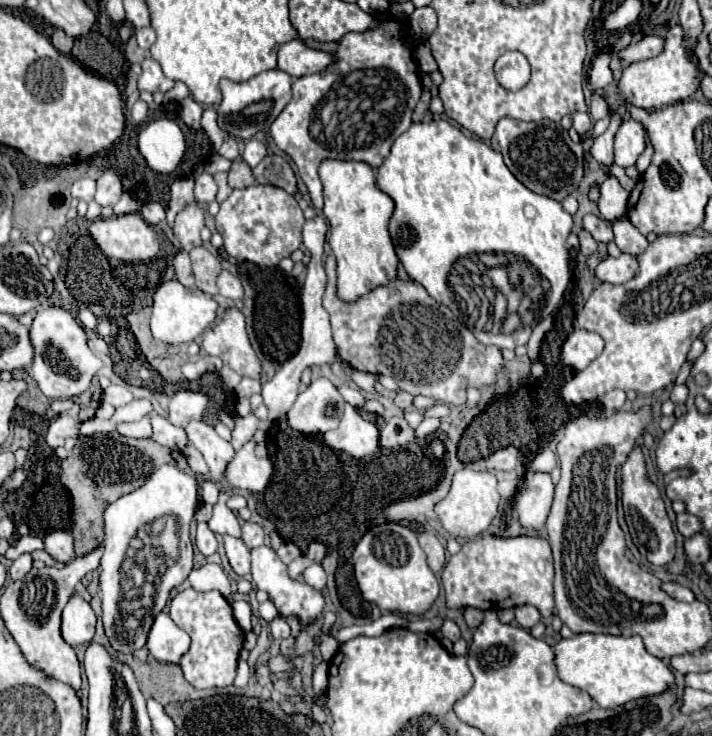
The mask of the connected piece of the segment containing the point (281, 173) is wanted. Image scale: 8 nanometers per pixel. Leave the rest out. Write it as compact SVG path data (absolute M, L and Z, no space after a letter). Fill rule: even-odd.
M268 154L254 170L254 178L258 184L266 184L266 186L276 186L282 188L290 194L296 192L296 178L294 172L290 168L290 164L276 154Z

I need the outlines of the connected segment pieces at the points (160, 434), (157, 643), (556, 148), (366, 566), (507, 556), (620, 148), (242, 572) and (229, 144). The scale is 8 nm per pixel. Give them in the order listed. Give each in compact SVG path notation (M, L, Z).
M150 414L152 422L152 440L158 444L164 444L168 448L184 448L186 446L186 434L182 428L172 426L166 418L158 414Z
M160 612L150 628L146 648L158 662L178 664L184 650L188 650L188 634L184 634L166 612Z
M502 118L492 136L492 148L504 156L510 172L532 192L544 194L552 200L562 200L572 194L582 180L582 144L572 142L568 130L558 122L522 122Z
M384 522L370 528L354 548L352 566L362 596L384 610L422 614L438 596L438 580L426 564L416 532L398 522Z
M480 536L468 540L462 550L450 556L448 566L442 570L442 586L446 592L448 608L480 608L502 610L520 604L532 604L544 618L554 614L554 568L550 544L538 536Z
M628 118L616 132L614 138L614 164L628 168L634 166L646 144L646 134L640 122Z
M224 536L224 548L232 570L238 576L246 576L250 572L250 548L244 546L240 538L234 536Z
M226 138L224 140L224 144L220 146L219 151L224 158L228 158L228 160L236 160L238 156L240 156L240 152L238 152L238 142L234 140L234 138Z

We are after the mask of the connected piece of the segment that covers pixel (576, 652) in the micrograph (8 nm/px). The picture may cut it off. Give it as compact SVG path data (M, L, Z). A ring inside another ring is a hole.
M582 632L572 638L560 638L552 650L560 680L588 692L602 708L616 708L642 696L660 694L668 686L674 688L674 674L660 658L646 652L640 636L626 638Z

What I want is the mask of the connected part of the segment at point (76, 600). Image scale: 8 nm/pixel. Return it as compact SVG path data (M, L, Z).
M74 594L62 612L62 638L70 646L88 644L94 636L94 626L96 626L94 610L84 598Z

